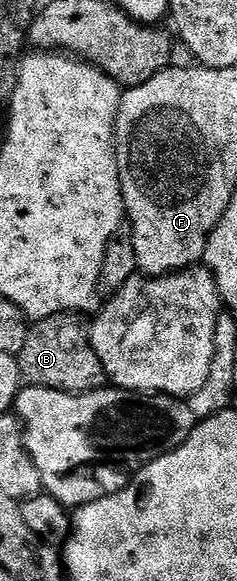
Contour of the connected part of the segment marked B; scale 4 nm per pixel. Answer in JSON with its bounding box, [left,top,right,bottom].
[17,314,107,395]

